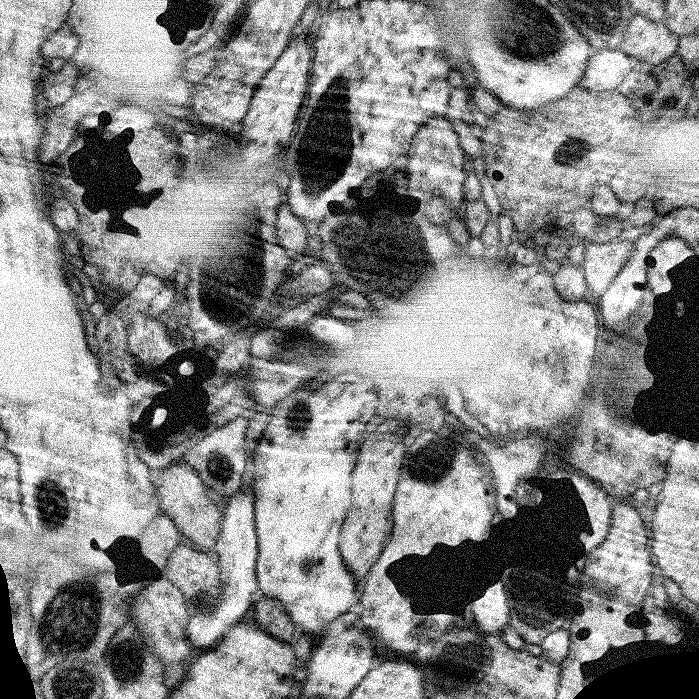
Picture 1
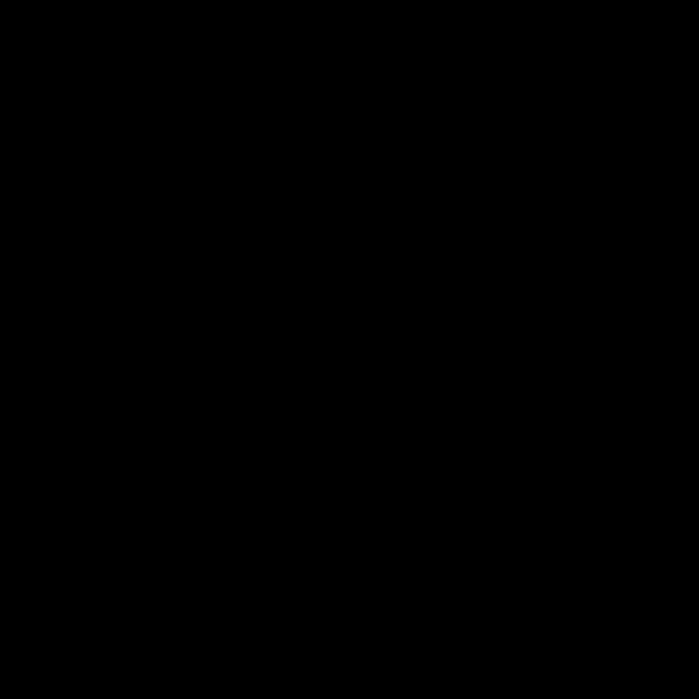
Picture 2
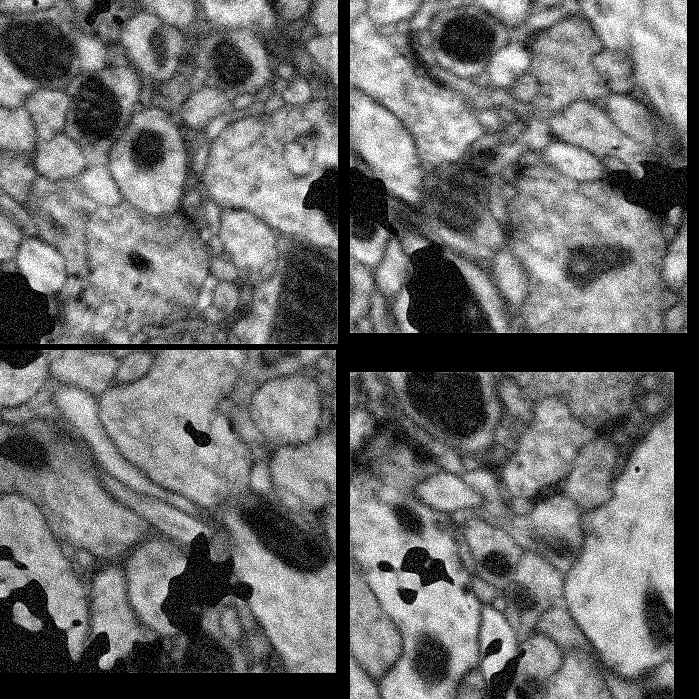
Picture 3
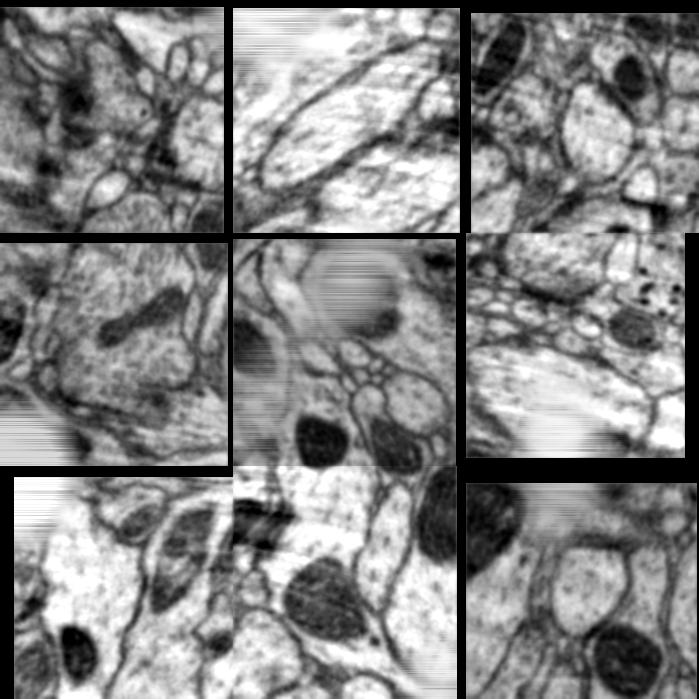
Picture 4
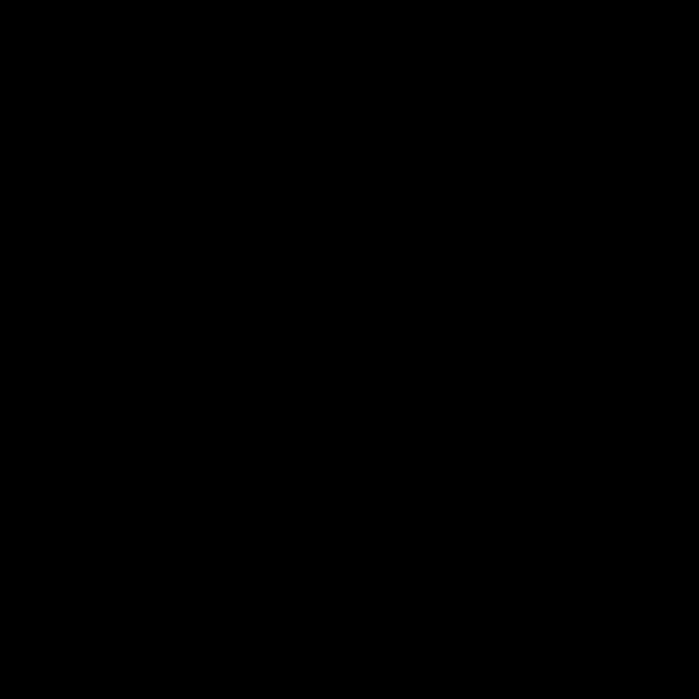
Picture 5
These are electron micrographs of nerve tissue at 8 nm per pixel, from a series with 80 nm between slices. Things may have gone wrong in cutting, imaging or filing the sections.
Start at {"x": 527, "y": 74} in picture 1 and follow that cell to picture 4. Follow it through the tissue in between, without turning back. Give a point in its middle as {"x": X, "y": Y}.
{"x": 597, "y": 138}

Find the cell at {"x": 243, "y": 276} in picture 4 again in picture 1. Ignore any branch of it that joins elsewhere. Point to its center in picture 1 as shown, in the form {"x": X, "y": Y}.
{"x": 291, "y": 236}

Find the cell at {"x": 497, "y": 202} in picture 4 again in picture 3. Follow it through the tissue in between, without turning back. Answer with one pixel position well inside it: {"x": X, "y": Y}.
{"x": 253, "y": 248}

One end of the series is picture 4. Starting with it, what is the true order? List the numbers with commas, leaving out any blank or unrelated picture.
4, 3, 1

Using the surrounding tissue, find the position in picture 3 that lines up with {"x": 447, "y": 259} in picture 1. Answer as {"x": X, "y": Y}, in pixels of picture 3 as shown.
{"x": 257, "y": 326}

